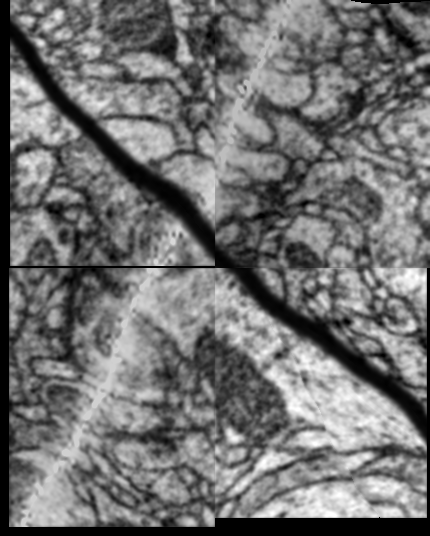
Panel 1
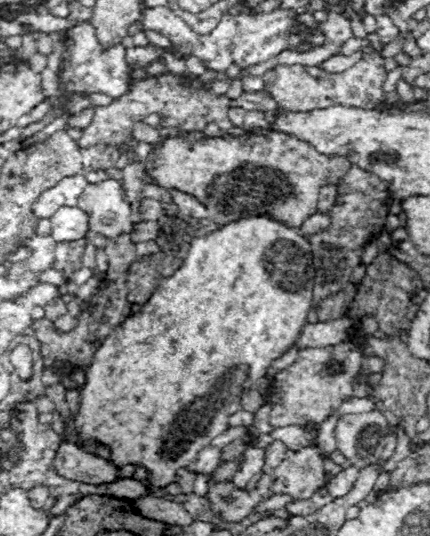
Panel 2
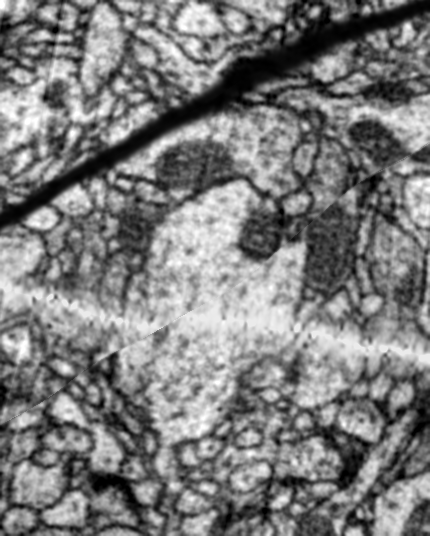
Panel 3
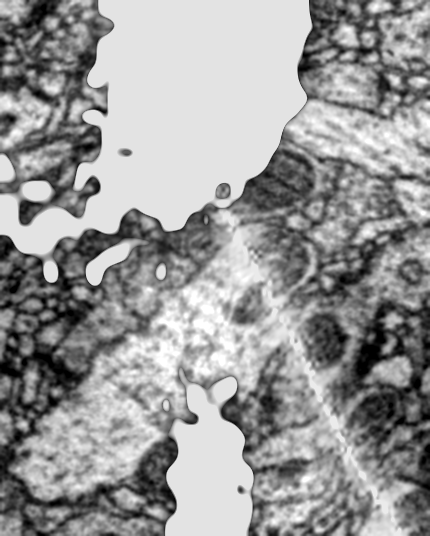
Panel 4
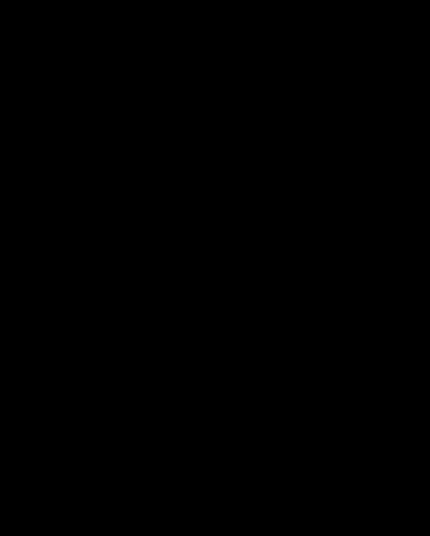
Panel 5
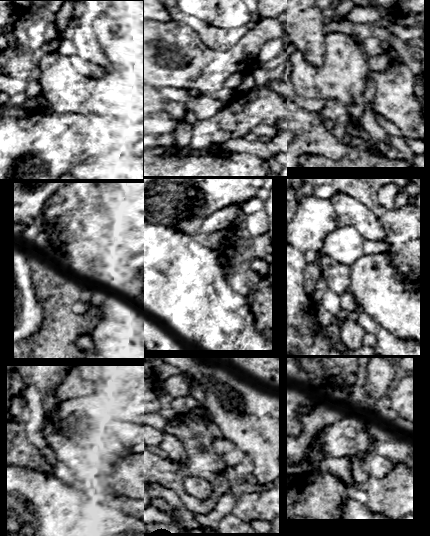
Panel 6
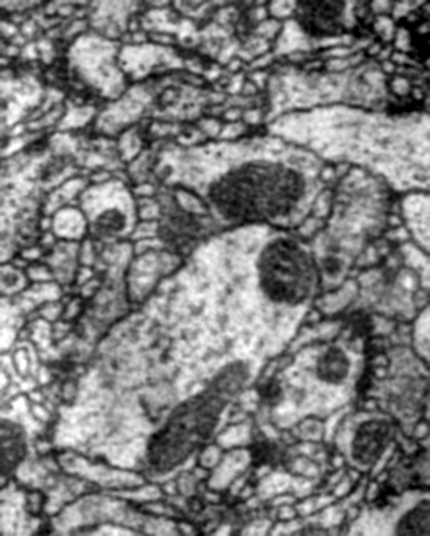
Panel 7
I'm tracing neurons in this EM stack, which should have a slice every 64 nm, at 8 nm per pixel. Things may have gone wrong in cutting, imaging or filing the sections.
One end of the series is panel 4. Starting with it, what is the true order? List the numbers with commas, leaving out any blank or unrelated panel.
4, 1, 7, 2, 6, 3

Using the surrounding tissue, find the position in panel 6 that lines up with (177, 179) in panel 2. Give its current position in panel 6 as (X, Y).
(232, 189)

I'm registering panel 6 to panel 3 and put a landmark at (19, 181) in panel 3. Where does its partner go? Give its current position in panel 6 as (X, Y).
(387, 159)

